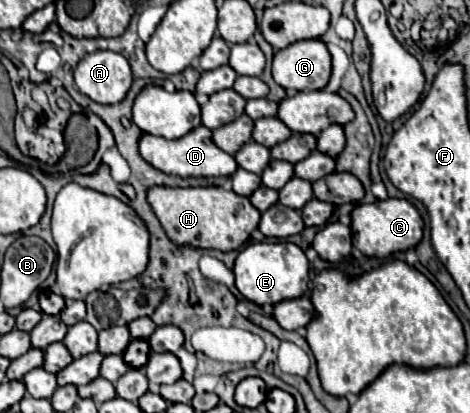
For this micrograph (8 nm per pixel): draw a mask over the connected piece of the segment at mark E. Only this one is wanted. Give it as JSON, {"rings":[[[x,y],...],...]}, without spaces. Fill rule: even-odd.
{"rings":[[[250,243],[246,249],[242,249],[234,261],[234,277],[236,277],[236,289],[240,295],[256,305],[274,305],[284,299],[300,297],[304,291],[308,291],[310,283],[310,263],[304,255],[304,251],[294,243]]]}

